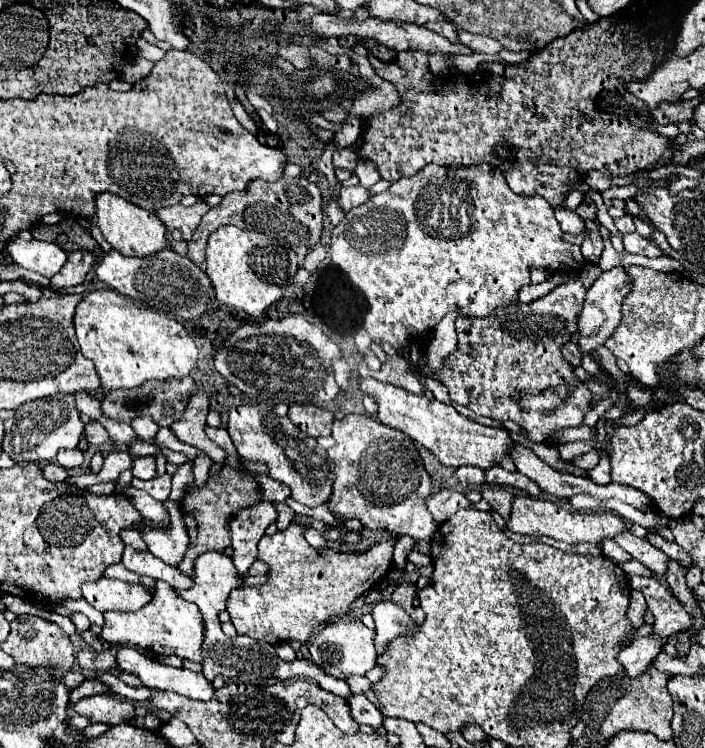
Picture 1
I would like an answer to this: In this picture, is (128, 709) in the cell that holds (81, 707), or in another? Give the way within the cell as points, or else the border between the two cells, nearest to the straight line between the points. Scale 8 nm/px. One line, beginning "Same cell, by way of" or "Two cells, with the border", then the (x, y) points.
Same cell, by way of (96, 711), (106, 716)

